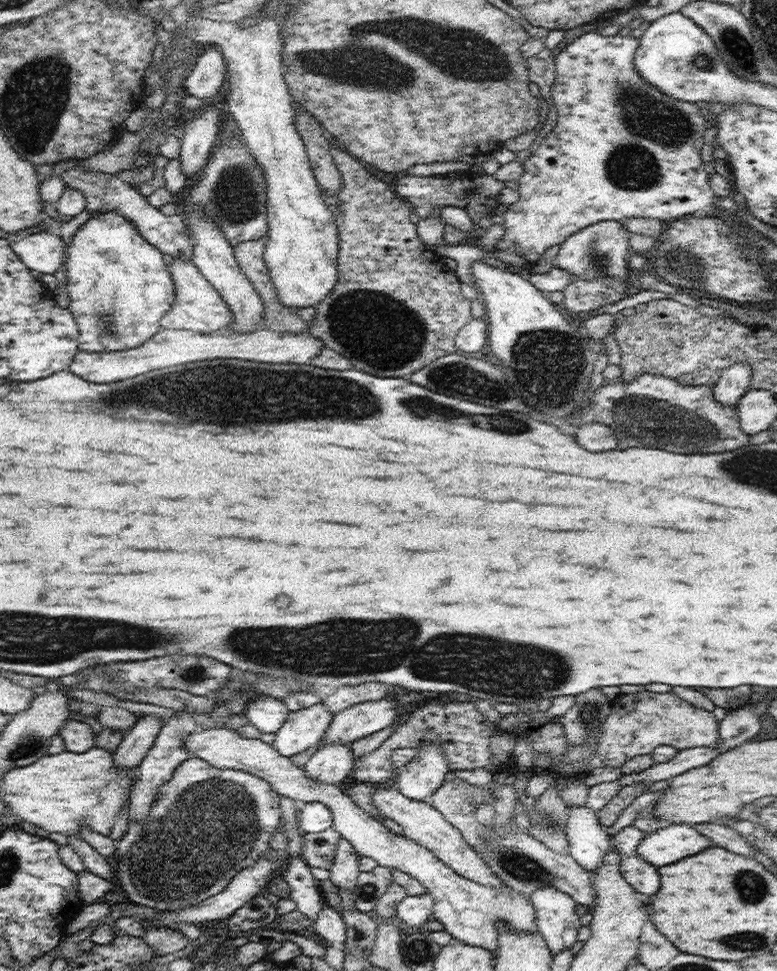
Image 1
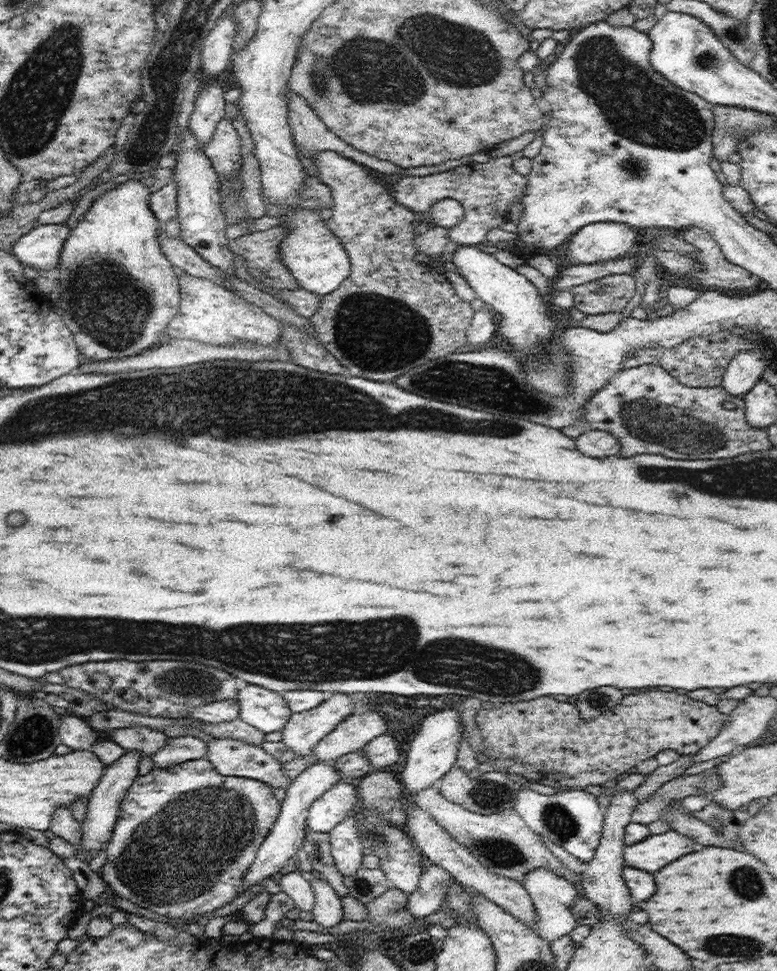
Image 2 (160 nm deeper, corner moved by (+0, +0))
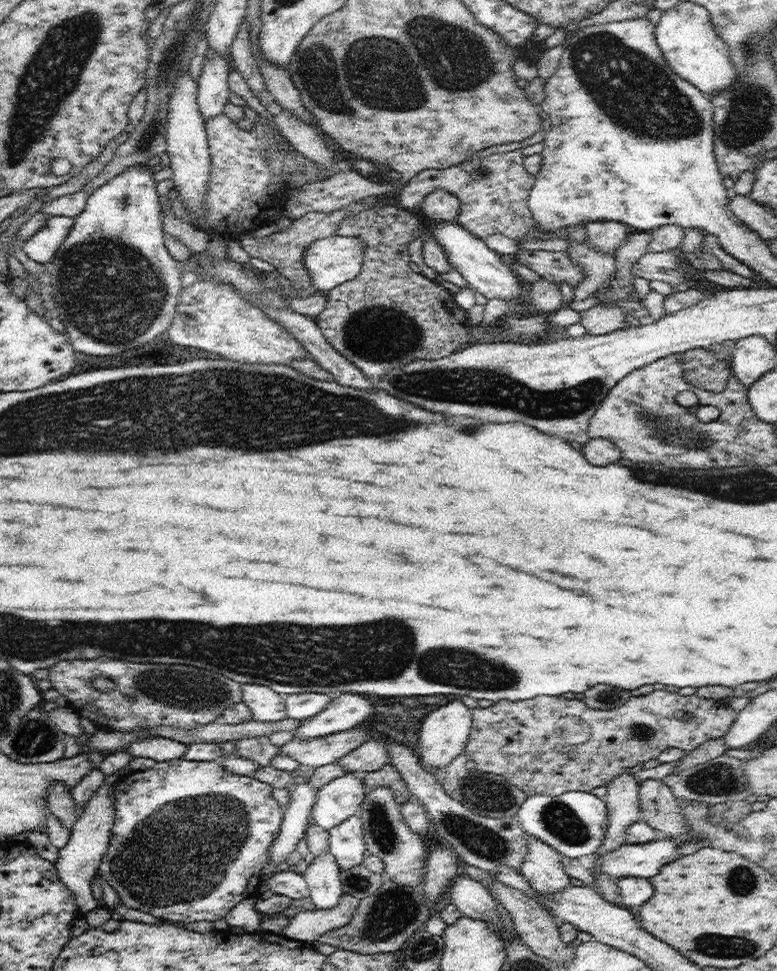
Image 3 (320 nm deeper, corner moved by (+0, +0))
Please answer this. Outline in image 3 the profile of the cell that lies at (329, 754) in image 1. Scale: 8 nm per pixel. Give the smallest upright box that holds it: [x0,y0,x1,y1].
[269,783,317,868]

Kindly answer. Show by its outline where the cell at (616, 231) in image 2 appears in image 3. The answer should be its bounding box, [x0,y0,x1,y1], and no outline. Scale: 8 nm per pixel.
[586,220,632,253]

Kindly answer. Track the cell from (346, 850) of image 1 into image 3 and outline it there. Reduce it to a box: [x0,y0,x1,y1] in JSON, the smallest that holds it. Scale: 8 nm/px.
[329,813,367,871]

